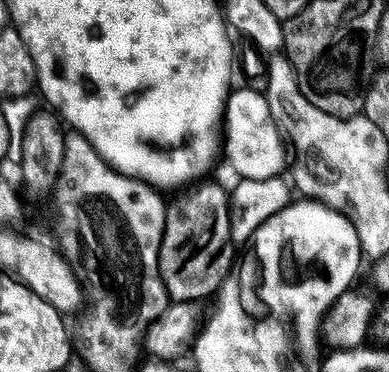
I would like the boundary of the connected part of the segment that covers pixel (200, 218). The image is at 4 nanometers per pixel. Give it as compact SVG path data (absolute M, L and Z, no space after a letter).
M207 182L196 183L187 190L192 192L184 191L179 194L184 196L177 197L175 201L172 199L167 205L159 251L159 273L172 301L202 302L206 296L207 299L214 297L236 263L237 248L230 236L228 191L225 192L219 184L203 183Z

